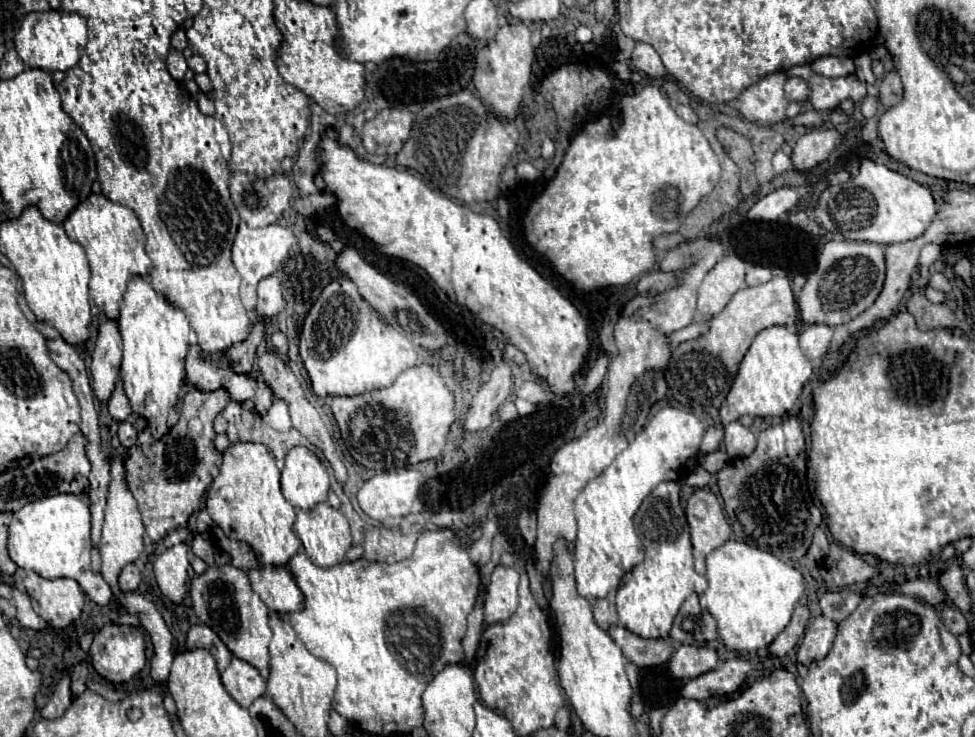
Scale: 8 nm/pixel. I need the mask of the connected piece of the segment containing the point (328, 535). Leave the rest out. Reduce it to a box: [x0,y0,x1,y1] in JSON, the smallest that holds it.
[293,503,353,567]

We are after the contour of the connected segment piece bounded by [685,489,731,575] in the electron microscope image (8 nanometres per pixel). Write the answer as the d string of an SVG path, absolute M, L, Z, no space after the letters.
M697 489L685 505L691 533L695 571L705 575L705 557L731 537L731 527L717 497L707 489Z

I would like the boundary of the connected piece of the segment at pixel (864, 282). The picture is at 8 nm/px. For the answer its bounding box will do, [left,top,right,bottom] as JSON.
[797,241,885,327]

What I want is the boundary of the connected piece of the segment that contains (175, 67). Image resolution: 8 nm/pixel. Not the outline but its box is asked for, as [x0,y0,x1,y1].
[167,49,187,81]

